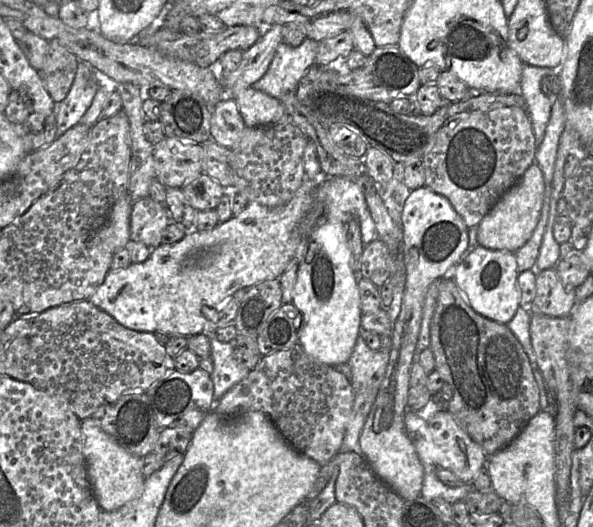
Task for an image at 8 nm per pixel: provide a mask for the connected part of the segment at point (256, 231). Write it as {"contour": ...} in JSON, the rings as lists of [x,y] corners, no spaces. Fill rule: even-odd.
{"contour":[[[305,174],[305,180],[301,187],[296,191],[293,198],[286,204],[279,207],[266,207],[257,202],[249,202],[246,208],[237,216],[232,216],[229,220],[219,223],[212,230],[198,231],[188,230],[188,233],[180,241],[173,244],[161,244],[160,246],[152,249],[149,258],[142,263],[131,263],[127,268],[120,270],[110,270],[102,283],[102,285],[96,290],[96,292],[89,298],[89,301],[96,307],[100,308],[104,312],[112,316],[119,324],[125,328],[132,330],[154,333],[161,332],[168,336],[170,335],[182,335],[185,337],[197,335],[200,333],[207,333],[206,324],[208,319],[206,317],[206,311],[211,308],[218,309],[227,300],[232,299],[232,295],[244,287],[251,287],[266,280],[279,279],[280,276],[291,266],[295,259],[297,259],[296,266],[299,266],[303,259],[305,252],[305,243],[307,238],[302,238],[302,232],[300,229],[300,223],[303,218],[308,214],[313,206],[313,202],[318,201],[323,204],[324,207],[324,220],[329,222],[341,222],[346,224],[351,218],[358,219],[361,228],[361,238],[363,244],[369,244],[375,238],[378,238],[376,232],[376,226],[368,209],[363,188],[355,181],[350,180],[344,176],[327,176],[323,181],[307,179]]]}

